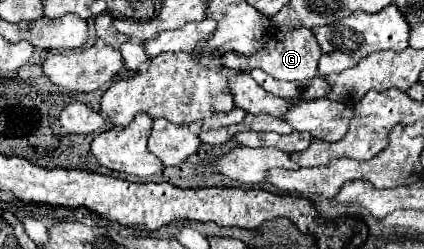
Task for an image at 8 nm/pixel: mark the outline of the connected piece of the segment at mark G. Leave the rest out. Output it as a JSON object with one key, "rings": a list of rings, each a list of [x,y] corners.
{"rings":[[[299,28],[299,30],[291,30],[285,34],[280,34],[276,30],[269,36],[265,48],[261,48],[253,56],[241,56],[237,52],[225,52],[221,60],[223,60],[223,66],[227,66],[229,70],[237,70],[237,72],[251,72],[253,68],[261,68],[277,80],[309,80],[309,78],[317,76],[319,58],[321,58],[321,48],[315,42],[311,30]]]}

